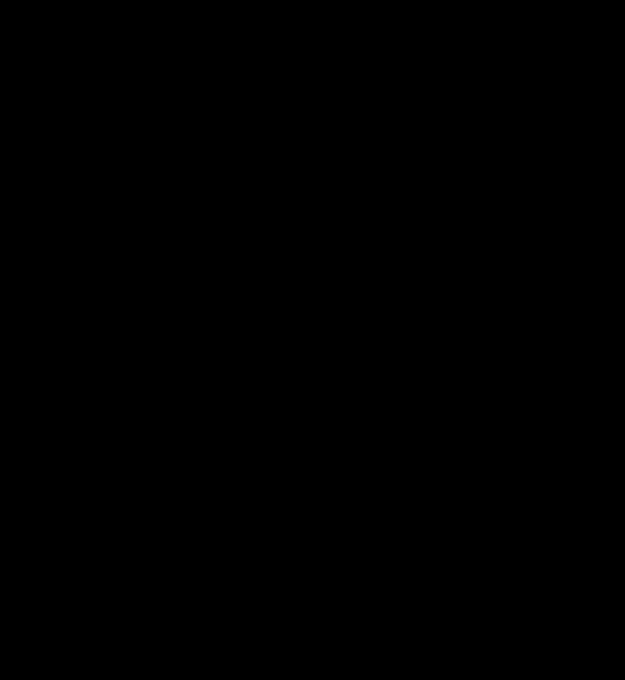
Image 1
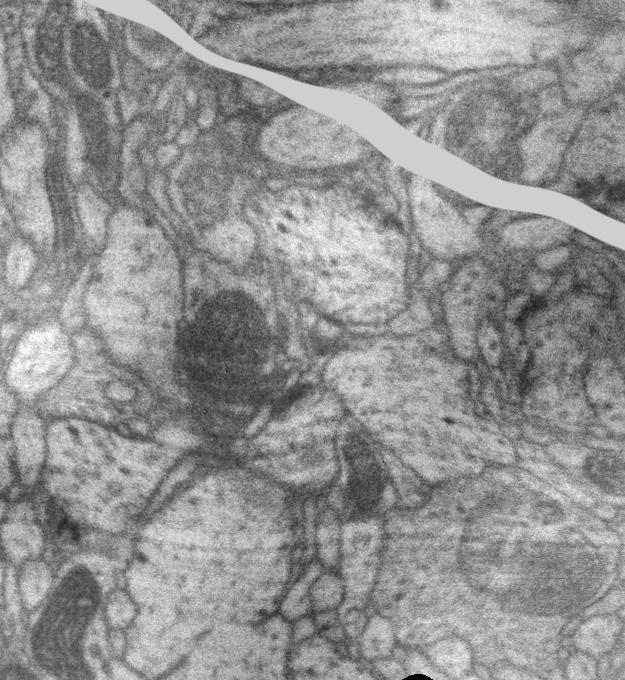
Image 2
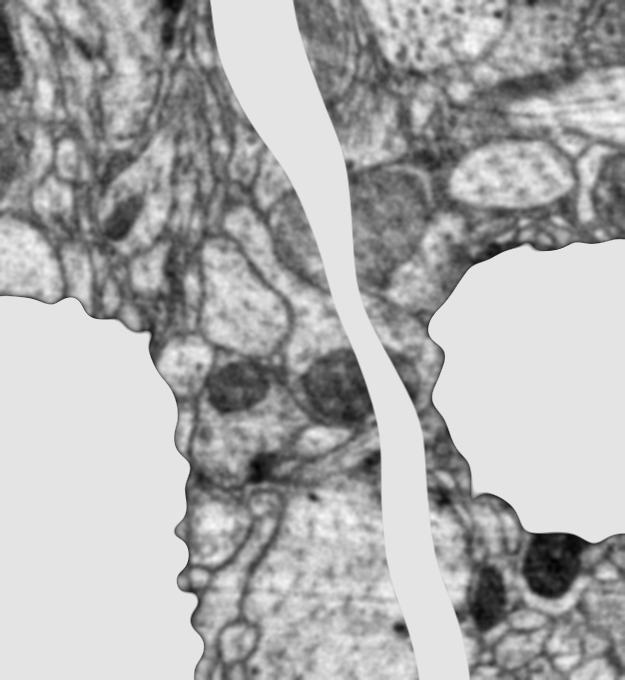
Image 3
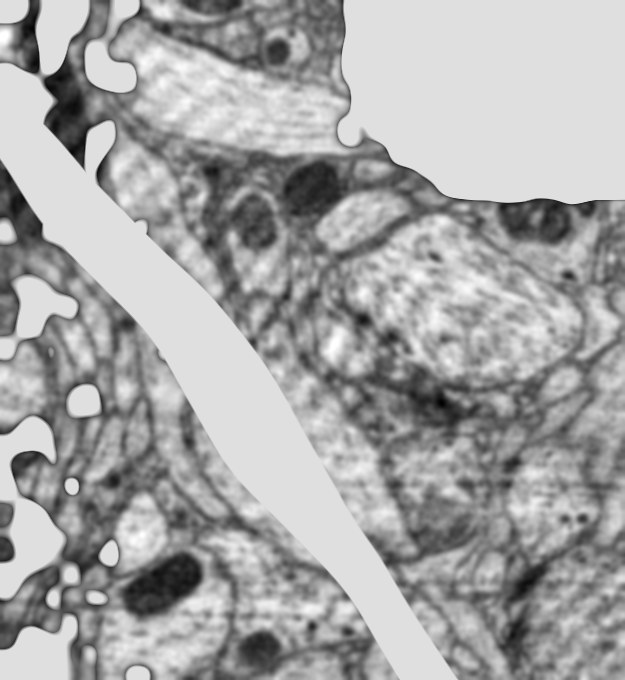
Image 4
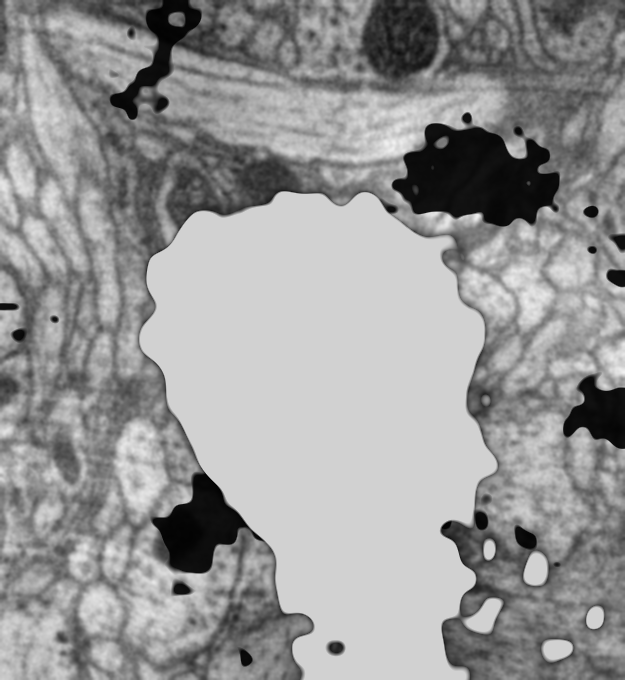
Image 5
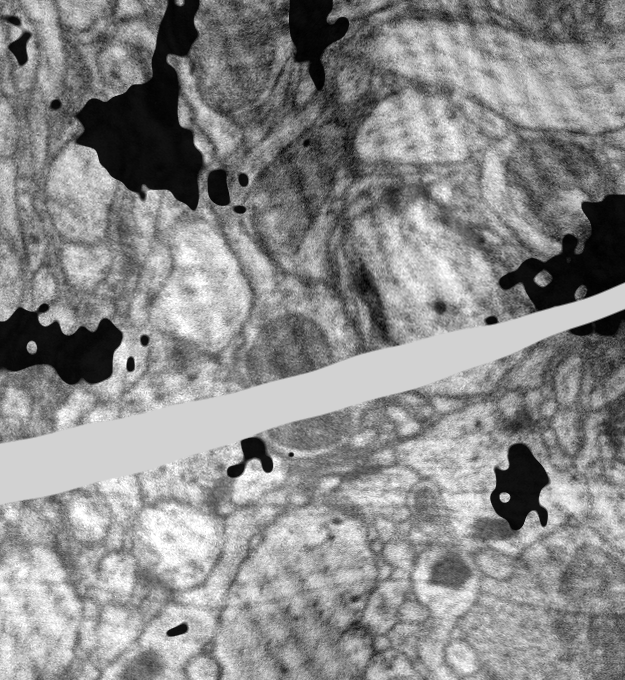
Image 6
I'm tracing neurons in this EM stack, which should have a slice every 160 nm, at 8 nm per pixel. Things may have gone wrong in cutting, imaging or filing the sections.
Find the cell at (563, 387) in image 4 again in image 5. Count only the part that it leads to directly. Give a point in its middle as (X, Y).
(502, 357)

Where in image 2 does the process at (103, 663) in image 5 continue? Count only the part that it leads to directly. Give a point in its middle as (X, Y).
(34, 582)

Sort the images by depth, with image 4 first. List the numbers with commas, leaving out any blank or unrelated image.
4, 5, 2, 6, 3

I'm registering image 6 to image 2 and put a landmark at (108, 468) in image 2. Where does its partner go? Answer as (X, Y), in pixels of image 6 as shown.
(198, 541)

